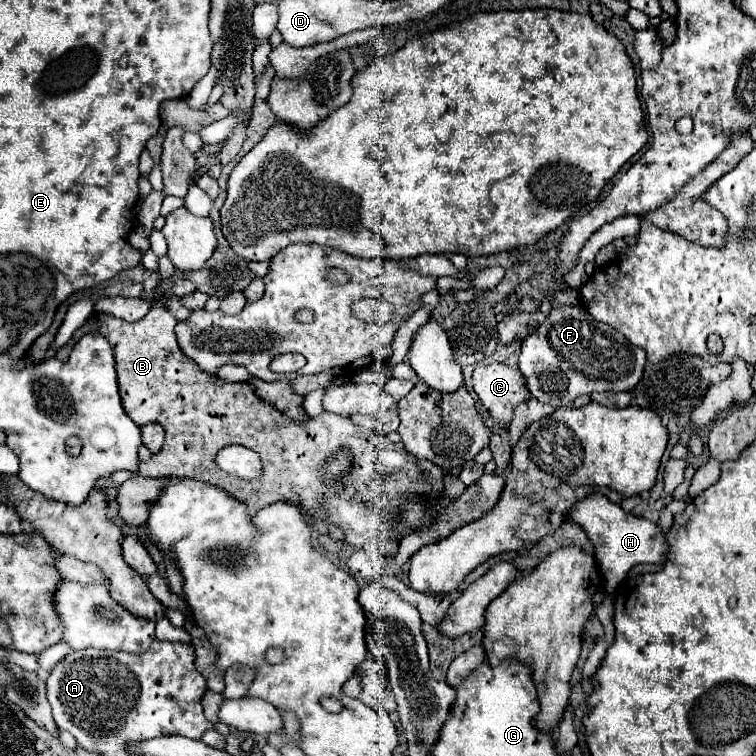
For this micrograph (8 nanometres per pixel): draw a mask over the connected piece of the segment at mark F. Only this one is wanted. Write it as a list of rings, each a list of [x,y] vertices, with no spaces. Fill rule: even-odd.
[[[555,305],[551,315],[521,343],[519,369],[527,381],[527,389],[539,401],[555,409],[571,405],[579,395],[591,391],[631,391],[645,367],[645,351],[627,343],[627,339],[609,325],[593,321],[583,307]],[[595,327],[603,335],[595,335]]]

